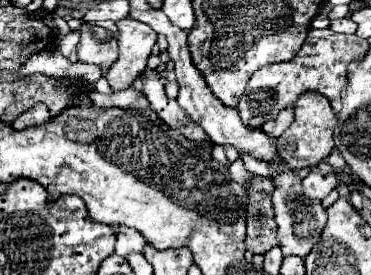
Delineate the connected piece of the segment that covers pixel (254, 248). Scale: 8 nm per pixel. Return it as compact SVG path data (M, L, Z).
M252 176L248 184L244 184L248 194L246 208L246 250L252 254L266 254L272 246L276 246L276 222L274 222L274 204L270 200L270 192L274 192L274 184L268 178Z

